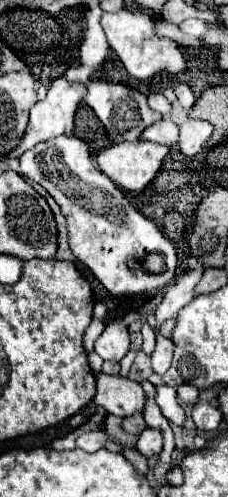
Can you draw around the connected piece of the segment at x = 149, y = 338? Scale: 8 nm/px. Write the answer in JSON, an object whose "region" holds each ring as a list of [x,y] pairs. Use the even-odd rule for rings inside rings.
{"region":[[[142,324],[142,336],[144,336],[144,352],[146,354],[152,354],[154,350],[154,340],[156,340],[156,334],[154,334],[154,328],[150,324]]]}

